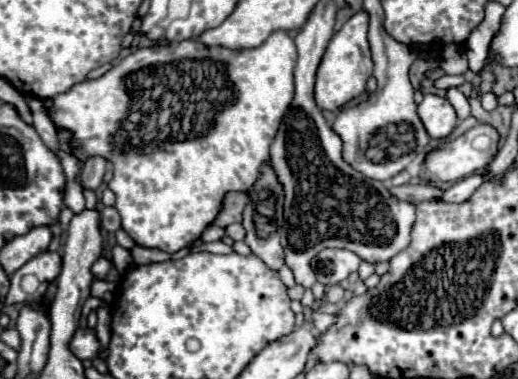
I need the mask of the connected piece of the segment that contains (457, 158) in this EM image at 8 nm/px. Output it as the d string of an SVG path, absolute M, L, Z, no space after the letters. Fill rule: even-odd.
M478 123L464 135L456 137L454 141L442 143L440 149L430 151L422 163L420 177L428 181L460 181L476 171L482 171L498 153L498 141L500 141L500 133L490 123Z

